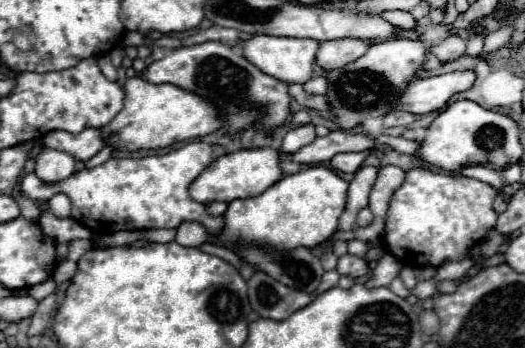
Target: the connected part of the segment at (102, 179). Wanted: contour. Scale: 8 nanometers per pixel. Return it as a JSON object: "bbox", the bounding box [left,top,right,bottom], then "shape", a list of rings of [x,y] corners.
{"bbox":[19,141,225,235],"shape":[[[191,141],[163,155],[149,155],[141,159],[109,159],[99,167],[79,169],[71,177],[57,183],[45,183],[35,173],[29,173],[21,179],[19,189],[23,195],[41,205],[47,203],[55,193],[69,195],[73,203],[73,219],[97,235],[111,235],[131,229],[175,229],[181,221],[199,221],[209,231],[221,231],[225,225],[223,217],[209,215],[203,203],[197,203],[189,197],[189,185],[211,161],[211,145],[203,141]]]}

